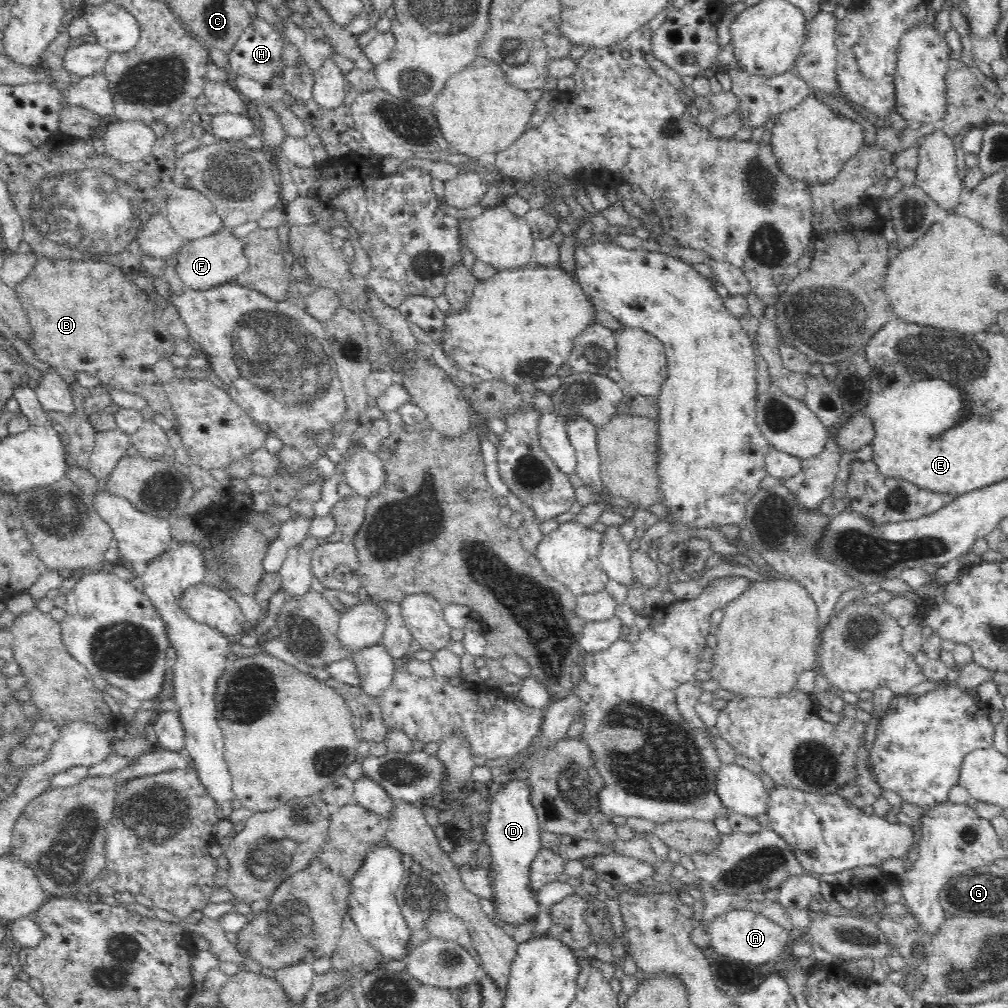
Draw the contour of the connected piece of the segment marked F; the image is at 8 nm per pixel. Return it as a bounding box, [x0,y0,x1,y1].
[175,227,248,292]

